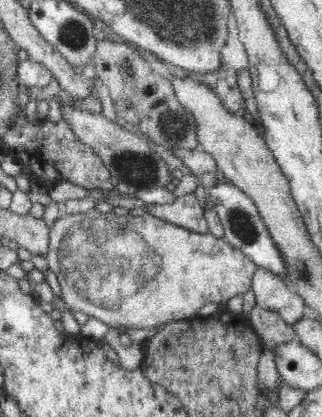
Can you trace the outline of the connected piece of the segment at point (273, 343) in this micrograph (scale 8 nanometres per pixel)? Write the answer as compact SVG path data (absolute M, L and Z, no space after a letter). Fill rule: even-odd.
M255 306L249 320L258 332L263 346L273 354L276 346L290 343L293 339L296 339L295 327L286 324L276 312L261 310Z

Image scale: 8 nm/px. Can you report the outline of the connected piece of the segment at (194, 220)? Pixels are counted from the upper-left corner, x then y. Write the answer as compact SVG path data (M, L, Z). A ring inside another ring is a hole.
M194 192L178 197L172 204L152 204L145 206L151 217L164 220L181 228L199 233L209 233L205 213L202 211Z

